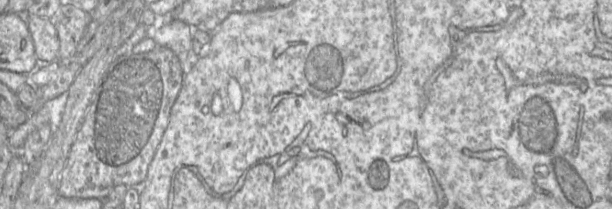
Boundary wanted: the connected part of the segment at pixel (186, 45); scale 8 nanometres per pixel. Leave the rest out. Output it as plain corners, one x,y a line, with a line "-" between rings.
172,19
159,28
148,28
148,36
157,45
172,50
181,64
185,62
192,48
193,28
188,24

